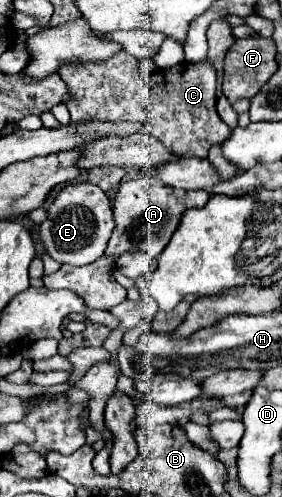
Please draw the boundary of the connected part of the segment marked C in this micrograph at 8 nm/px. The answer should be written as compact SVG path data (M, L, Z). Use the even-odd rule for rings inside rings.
M118 52L104 62L92 62L86 66L66 66L60 70L60 78L68 88L68 100L64 102L70 110L70 126L100 120L100 122L138 122L144 126L146 134L158 138L172 154L182 156L196 156L206 158L208 148L214 144L224 142L230 136L230 128L220 120L216 112L216 68L208 60L200 62L182 62L172 68L164 68L164 74L158 70L142 76L138 72L140 60L128 56L126 52Z

